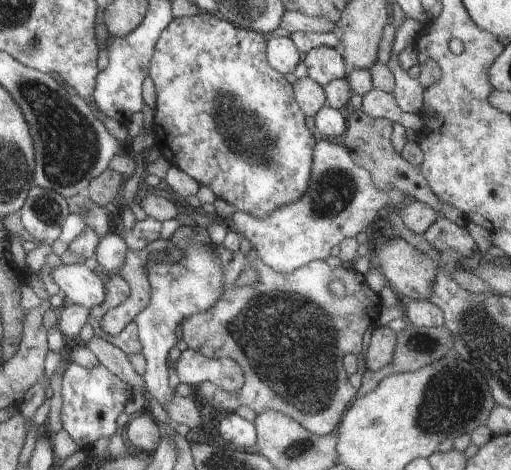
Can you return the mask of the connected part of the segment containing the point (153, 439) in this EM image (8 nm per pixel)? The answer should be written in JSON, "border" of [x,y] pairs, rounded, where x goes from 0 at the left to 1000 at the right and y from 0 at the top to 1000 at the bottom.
{"border":[[[290,870],[264,881],[247,904],[243,932],[256,955],[288,960],[297,966],[317,938],[317,919],[301,898]]]}

